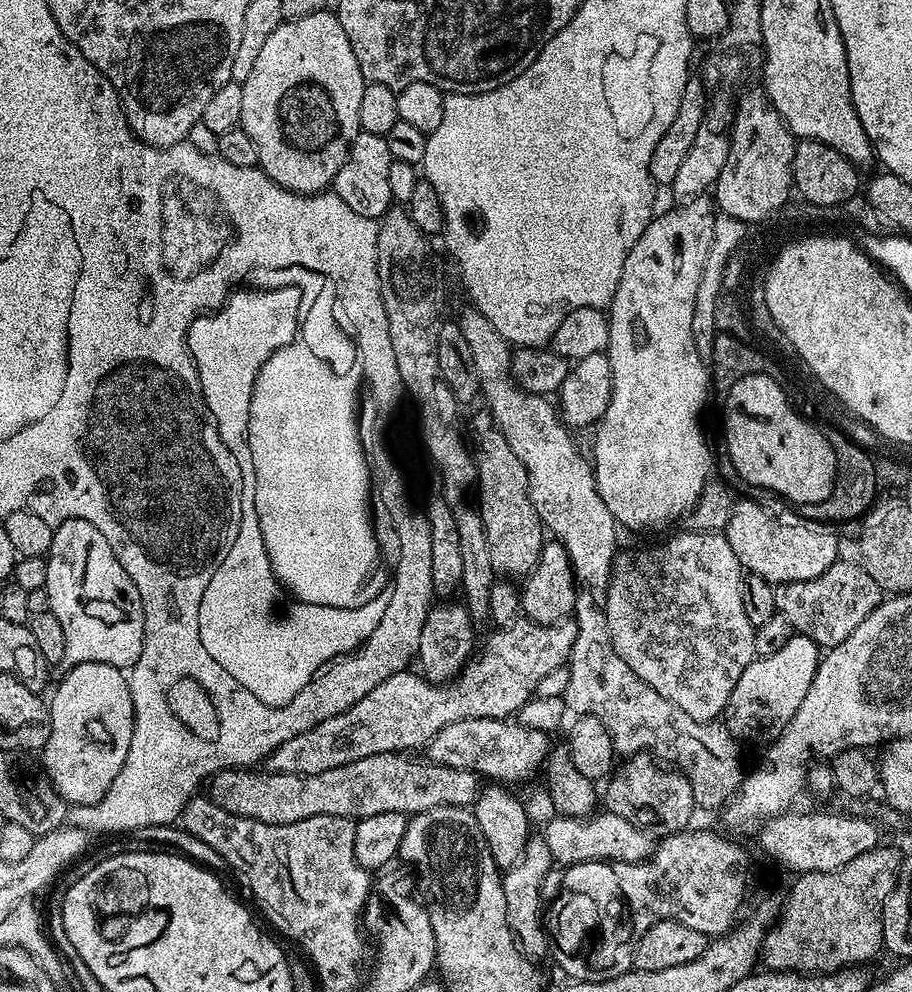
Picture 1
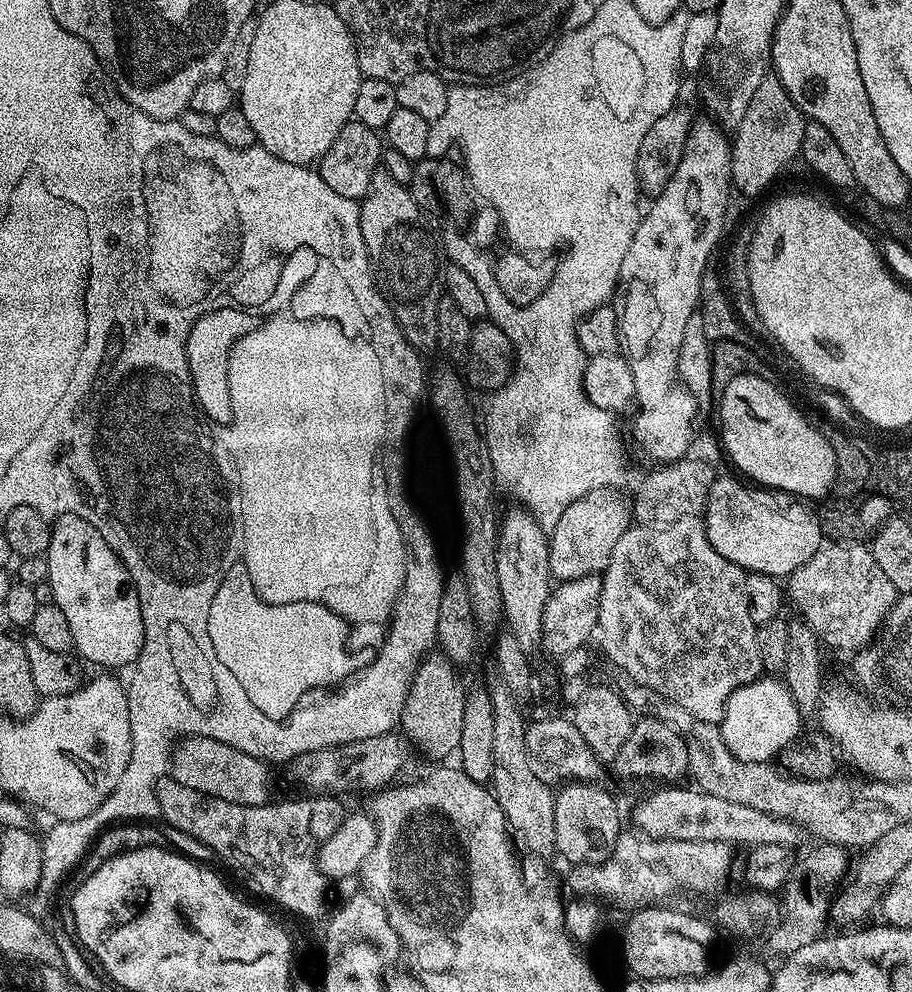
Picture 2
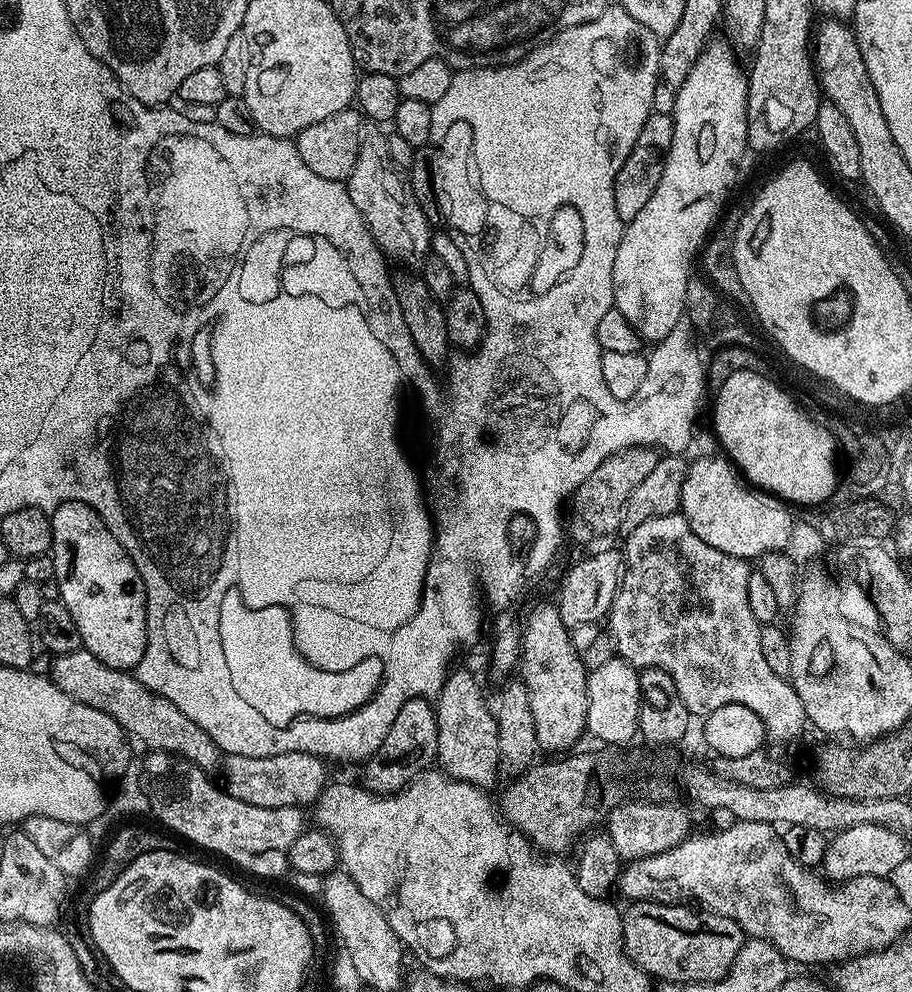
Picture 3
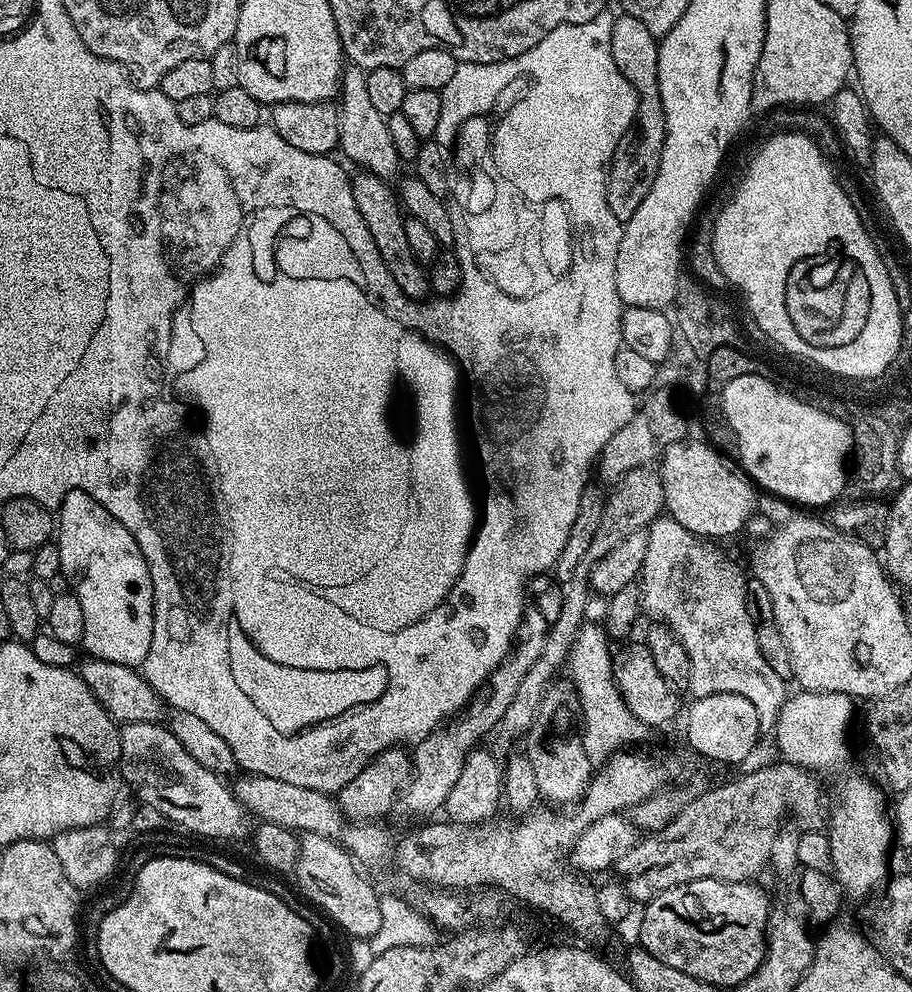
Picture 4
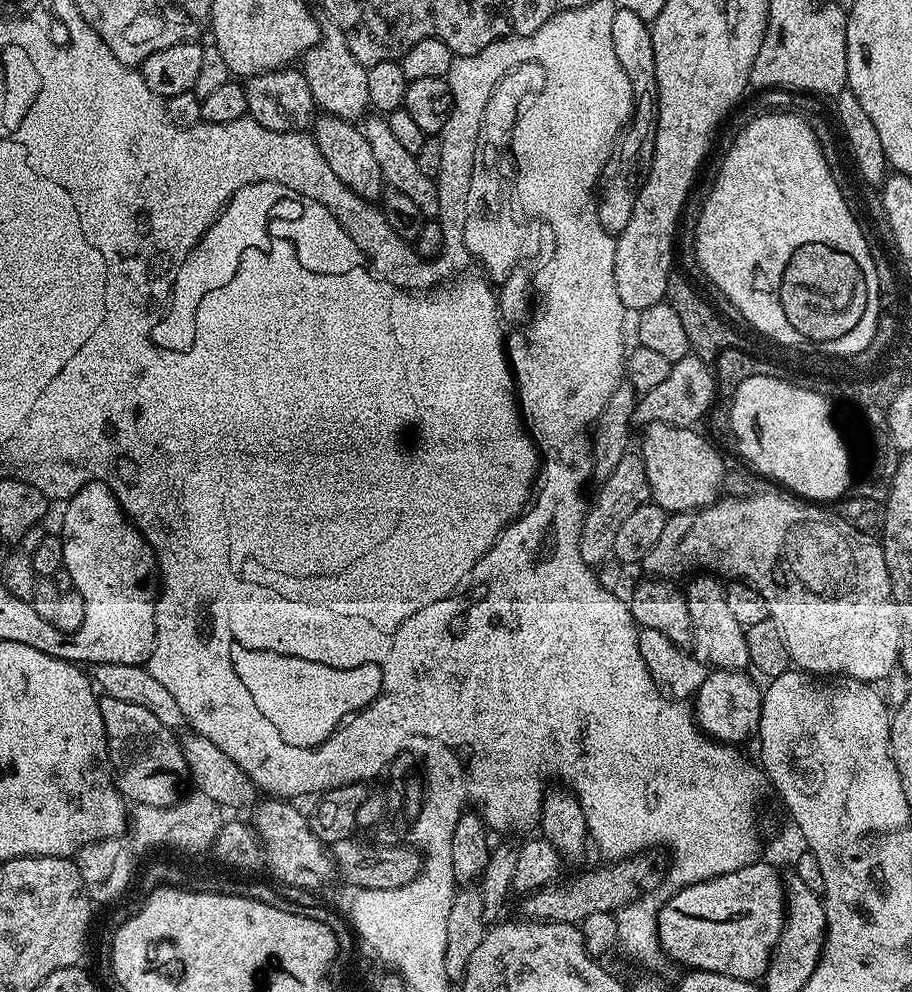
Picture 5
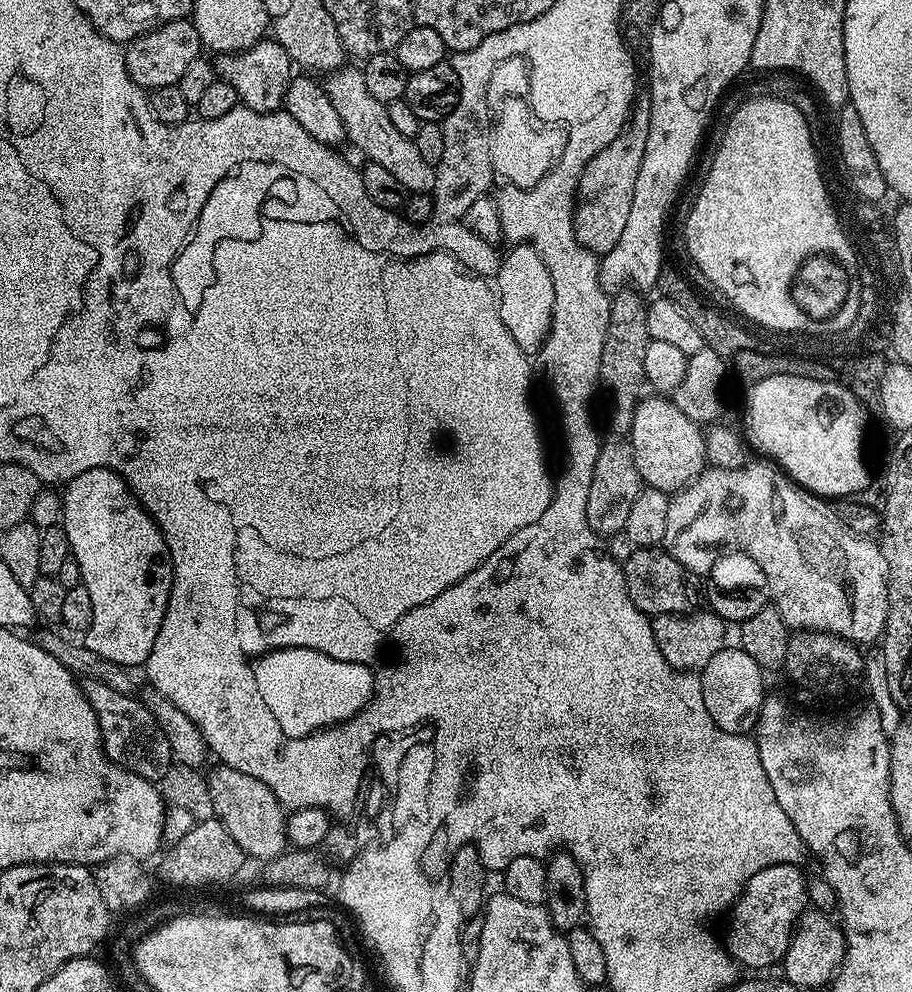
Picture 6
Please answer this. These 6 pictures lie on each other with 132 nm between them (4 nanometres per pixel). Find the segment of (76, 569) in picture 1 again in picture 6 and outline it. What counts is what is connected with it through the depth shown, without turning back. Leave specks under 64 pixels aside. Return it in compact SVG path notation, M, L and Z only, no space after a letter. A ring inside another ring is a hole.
M108 468L86 470L68 481L62 492L62 527L70 554L80 567L80 579L90 590L90 602L94 602L94 622L87 630L86 646L121 668L139 669L154 650L154 638L158 638L172 589L172 559L164 535L150 513L140 507L128 483Z

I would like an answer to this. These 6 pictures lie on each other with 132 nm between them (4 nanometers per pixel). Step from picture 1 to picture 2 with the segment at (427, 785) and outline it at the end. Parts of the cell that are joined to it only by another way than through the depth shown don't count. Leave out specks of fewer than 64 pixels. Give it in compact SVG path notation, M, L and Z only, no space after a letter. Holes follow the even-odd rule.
M205 736L183 737L172 749L171 779L199 790L201 794L210 794L210 798L222 798L222 802L238 802L242 806L269 803L273 799L271 770L265 761Z

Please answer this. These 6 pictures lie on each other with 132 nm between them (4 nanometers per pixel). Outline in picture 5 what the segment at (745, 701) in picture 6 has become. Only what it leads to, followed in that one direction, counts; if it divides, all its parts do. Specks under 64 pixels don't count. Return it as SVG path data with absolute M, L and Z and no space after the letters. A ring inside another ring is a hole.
M716 668L709 671L706 682L702 682L702 686L697 690L694 697L694 715L696 723L707 736L713 740L718 740L733 746L743 745L743 740L748 740L757 735L760 727L760 701L762 699L761 685L756 685L754 681L748 677L749 673L744 670L735 668Z

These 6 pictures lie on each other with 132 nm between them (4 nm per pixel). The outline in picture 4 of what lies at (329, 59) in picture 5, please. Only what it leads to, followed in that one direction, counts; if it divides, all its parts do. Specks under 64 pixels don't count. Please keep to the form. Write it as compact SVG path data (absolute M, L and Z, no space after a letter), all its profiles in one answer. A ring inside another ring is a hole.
M348 66L340 78L338 107L340 109L340 142L339 151L344 151L343 159L352 161L361 169L372 172L384 179L393 179L402 161L398 150L394 150L394 142L390 139L388 121L372 104L366 90L368 72L355 66Z

